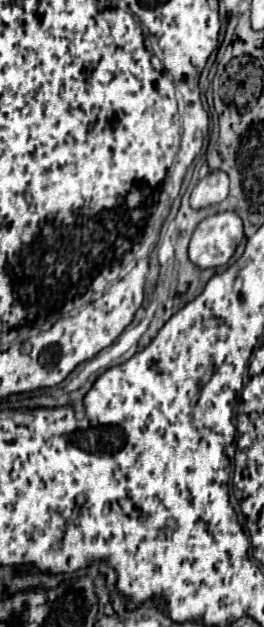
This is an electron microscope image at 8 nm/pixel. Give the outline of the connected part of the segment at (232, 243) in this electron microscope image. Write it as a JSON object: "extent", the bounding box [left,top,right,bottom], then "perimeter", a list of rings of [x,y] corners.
{"extent":[190,210,244,268],"perimeter":[[[224,210],[204,218],[192,240],[190,240],[190,260],[200,268],[216,268],[226,264],[240,240],[244,238],[242,218],[234,210]]]}

